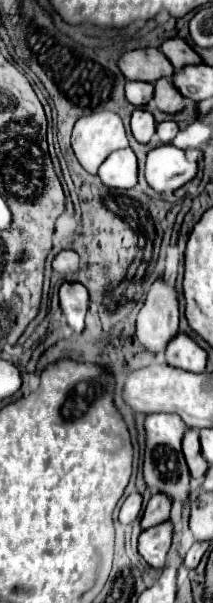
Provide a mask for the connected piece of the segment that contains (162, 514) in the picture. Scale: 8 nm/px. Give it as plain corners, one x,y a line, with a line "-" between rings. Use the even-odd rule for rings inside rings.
152,495
152,499
148,501
146,505
146,511
142,515
142,521
140,521
140,527
142,531
150,529
150,527
156,527
158,523
164,523
168,521
170,517
170,499
166,495

